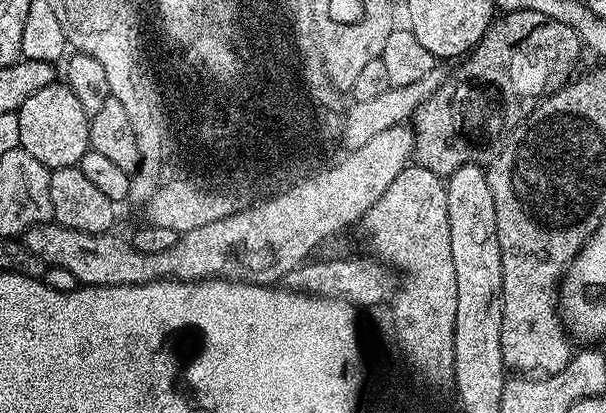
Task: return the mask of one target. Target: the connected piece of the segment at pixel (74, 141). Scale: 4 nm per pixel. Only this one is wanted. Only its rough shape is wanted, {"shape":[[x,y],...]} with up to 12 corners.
{"shape":[[65,82],[16,115],[18,147],[48,169],[91,151],[90,117]]}

